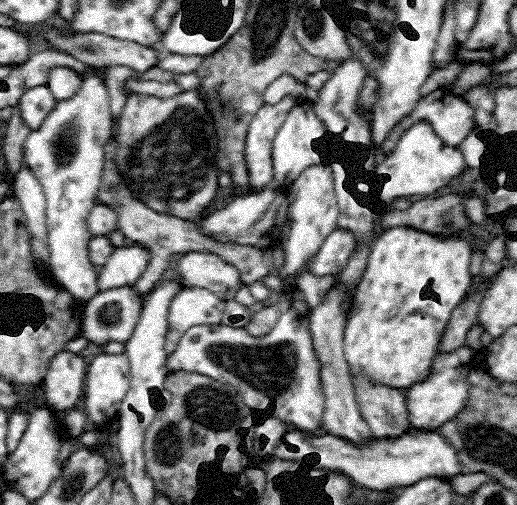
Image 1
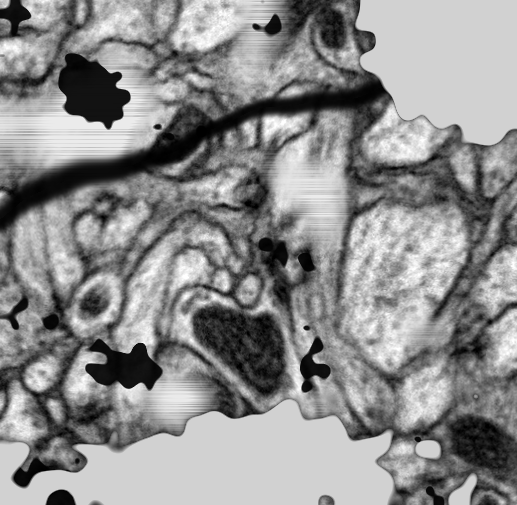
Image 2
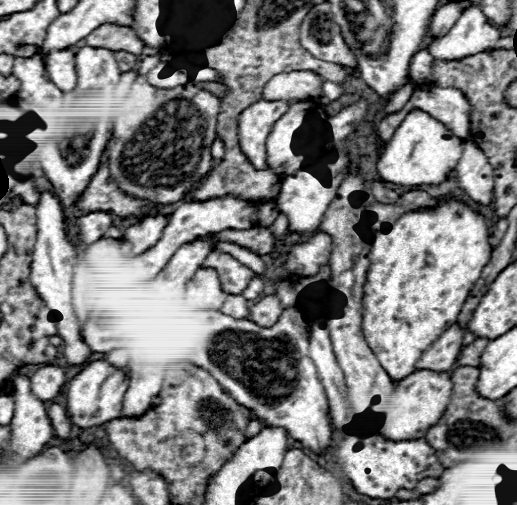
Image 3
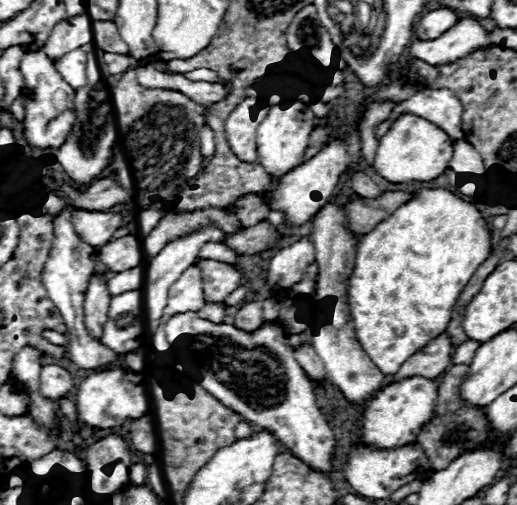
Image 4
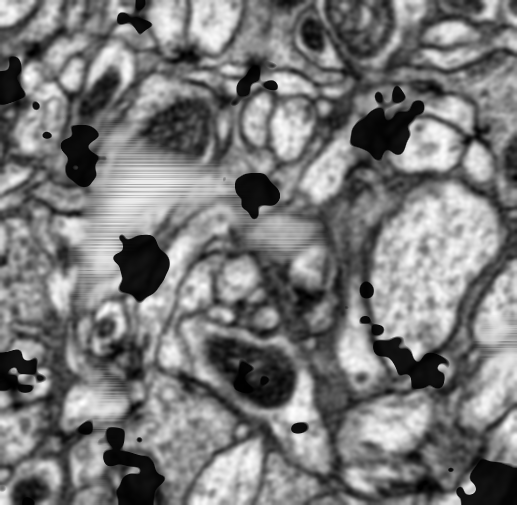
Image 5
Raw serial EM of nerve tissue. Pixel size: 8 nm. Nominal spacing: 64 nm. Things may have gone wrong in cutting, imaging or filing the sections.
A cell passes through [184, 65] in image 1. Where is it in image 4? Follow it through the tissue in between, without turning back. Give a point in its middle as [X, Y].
[146, 144]

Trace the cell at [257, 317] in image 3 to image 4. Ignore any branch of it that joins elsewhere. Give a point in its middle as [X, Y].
[249, 319]

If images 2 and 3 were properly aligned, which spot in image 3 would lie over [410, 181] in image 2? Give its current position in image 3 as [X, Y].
[428, 201]

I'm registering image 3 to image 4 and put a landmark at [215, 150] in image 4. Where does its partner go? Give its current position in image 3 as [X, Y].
[226, 148]

